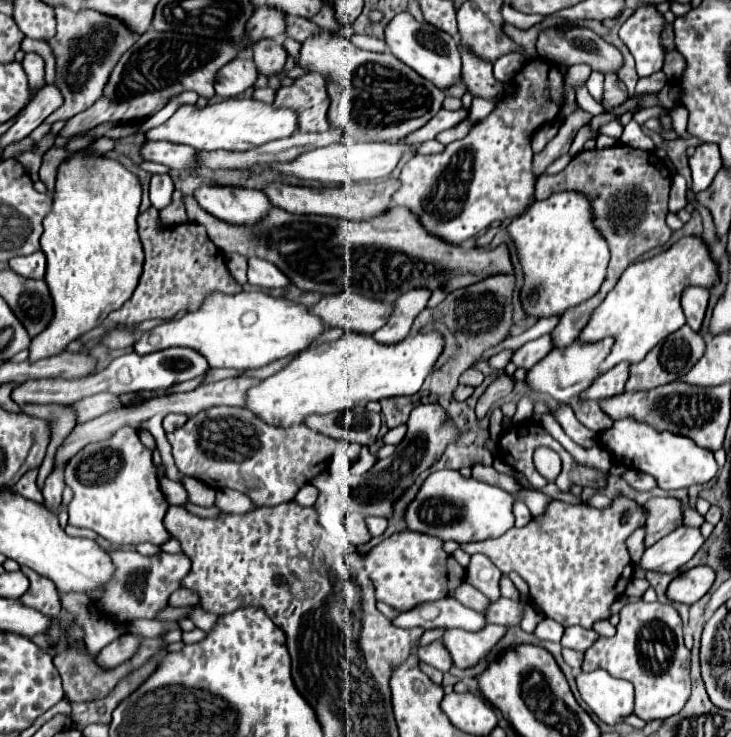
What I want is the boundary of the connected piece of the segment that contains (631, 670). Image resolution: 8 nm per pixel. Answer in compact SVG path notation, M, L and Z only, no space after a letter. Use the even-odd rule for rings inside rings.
M629 603L621 609L619 613L621 621L617 625L617 633L609 639L601 637L593 647L589 647L585 651L585 661L583 661L583 671L595 671L595 669L605 669L607 673L611 673L613 677L619 679L627 679L635 685L635 693L637 693L637 707L635 707L635 715L639 715L645 721L653 721L653 719L667 719L671 715L677 715L689 695L691 695L691 651L685 647L683 643L683 627L681 627L681 617L679 613L673 609L673 605L663 605L663 603Z

